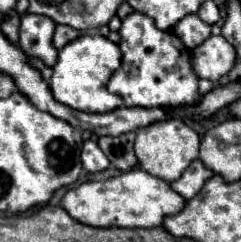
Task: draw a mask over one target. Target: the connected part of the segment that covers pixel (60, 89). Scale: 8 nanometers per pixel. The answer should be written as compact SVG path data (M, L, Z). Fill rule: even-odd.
M82 34L76 40L68 42L60 52L58 52L58 62L54 66L54 74L50 78L50 90L54 98L60 104L66 104L74 110L82 112L112 112L118 106L122 106L122 98L116 94L110 94L106 90L106 84L110 76L120 68L122 64L122 54L118 44L110 42L104 36L90 36Z

